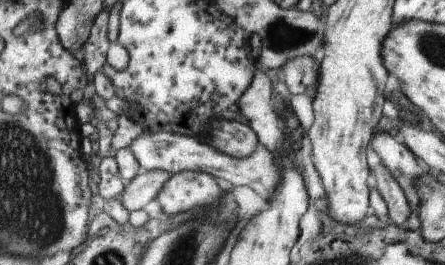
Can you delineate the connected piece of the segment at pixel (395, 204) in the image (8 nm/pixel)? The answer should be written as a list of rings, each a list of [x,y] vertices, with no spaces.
[[[381,163],[370,172],[370,177],[370,183],[376,186],[386,204],[386,216],[389,222],[404,227],[410,206],[400,184]]]

